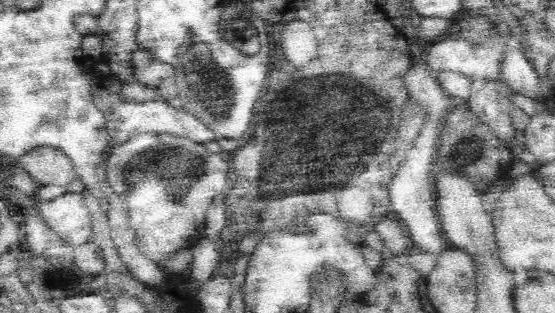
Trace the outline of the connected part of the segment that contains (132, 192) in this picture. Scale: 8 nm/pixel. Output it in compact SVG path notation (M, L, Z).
M152 132L112 146L106 174L108 186L124 196L130 208L130 226L136 230L140 252L156 264L180 248L194 248L214 196L228 192L232 184L230 164L222 156L210 154L204 144Z

